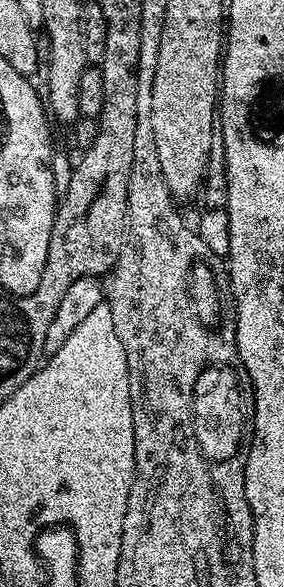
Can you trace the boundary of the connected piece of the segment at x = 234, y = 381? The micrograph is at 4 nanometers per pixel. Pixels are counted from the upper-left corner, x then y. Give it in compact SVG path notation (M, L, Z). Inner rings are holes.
M213 342L208 366L196 378L193 389L192 430L201 454L209 462L232 461L247 432L251 414L251 383L238 355L236 342Z

